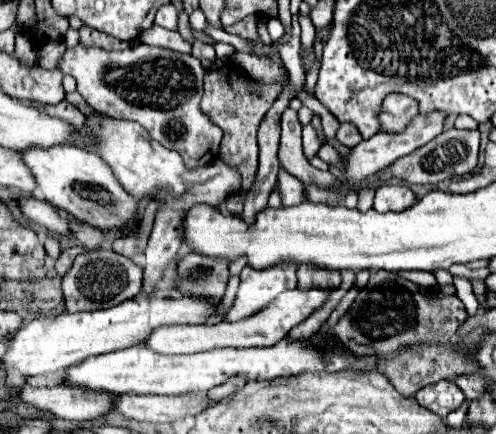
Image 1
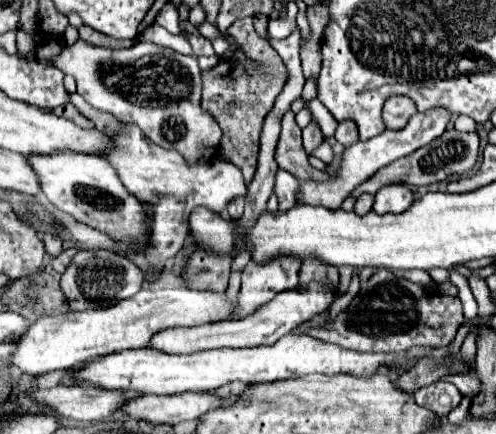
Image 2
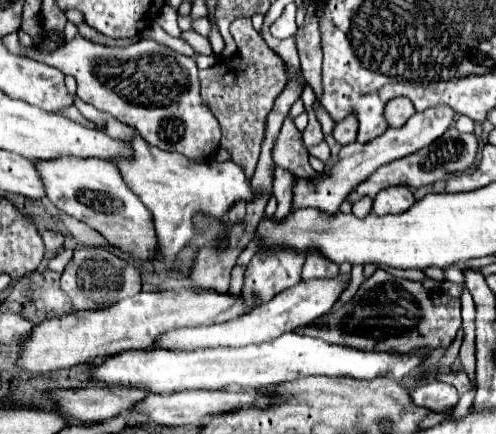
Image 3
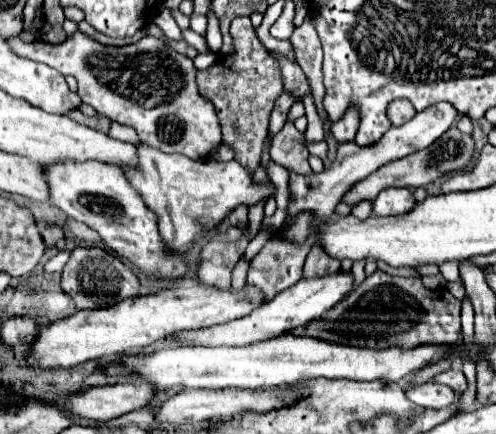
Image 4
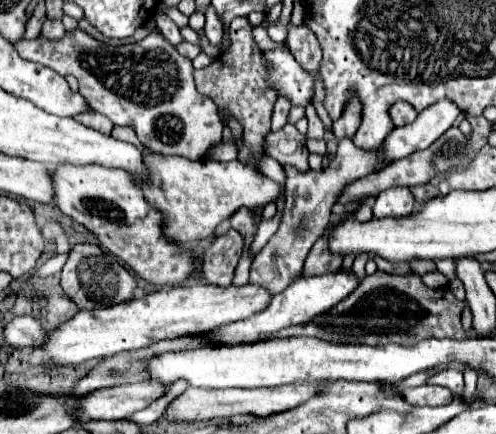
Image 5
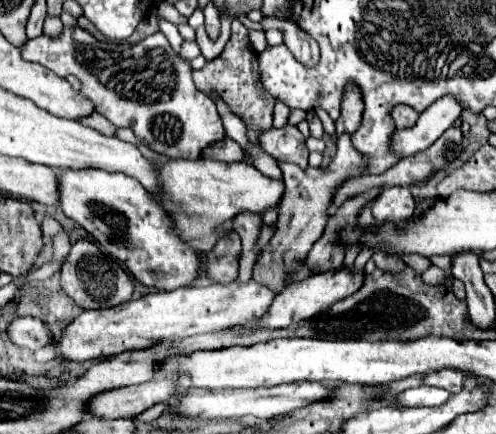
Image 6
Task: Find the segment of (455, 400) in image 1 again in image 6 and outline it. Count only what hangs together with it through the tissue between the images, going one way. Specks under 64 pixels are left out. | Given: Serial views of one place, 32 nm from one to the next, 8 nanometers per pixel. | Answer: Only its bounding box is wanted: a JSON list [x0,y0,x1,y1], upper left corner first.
[398,384,450,406]

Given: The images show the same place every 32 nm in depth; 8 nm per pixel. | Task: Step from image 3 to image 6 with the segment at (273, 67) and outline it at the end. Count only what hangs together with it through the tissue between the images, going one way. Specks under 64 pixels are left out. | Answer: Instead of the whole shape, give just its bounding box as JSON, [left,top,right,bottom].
[194,18,276,144]

